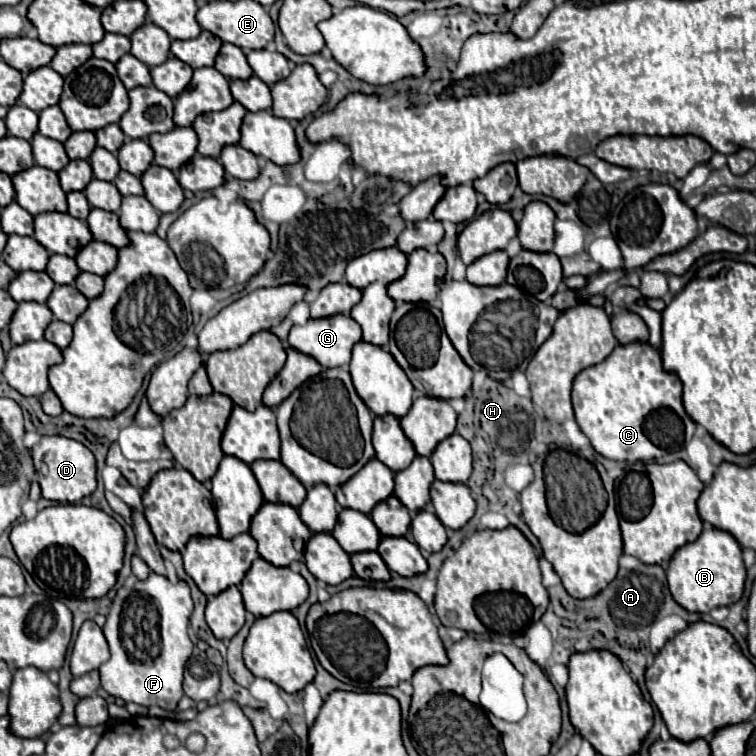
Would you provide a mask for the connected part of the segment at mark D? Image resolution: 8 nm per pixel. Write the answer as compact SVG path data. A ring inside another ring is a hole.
M41 436L41 442L33 446L31 454L43 498L61 504L75 504L95 490L95 458L81 442L65 436Z

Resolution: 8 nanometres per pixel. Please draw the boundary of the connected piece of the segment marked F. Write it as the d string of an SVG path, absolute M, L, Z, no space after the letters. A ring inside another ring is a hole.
M149 572L145 580L137 580L131 588L123 586L117 590L117 596L113 598L111 610L107 614L107 622L103 626L105 638L111 648L111 658L101 664L101 686L105 692L111 696L123 698L125 702L135 702L141 706L159 706L163 710L175 710L179 700L183 698L183 670L185 664L193 652L193 642L189 640L187 628L189 628L189 616L193 612L193 600L189 594L187 582L171 582L167 576ZM129 606L141 606L147 610L155 610L159 614L159 656L149 658L147 662L137 662L135 658L129 656L127 648L123 646L121 638L121 622L125 616L125 608ZM153 606L153 608L151 608Z

